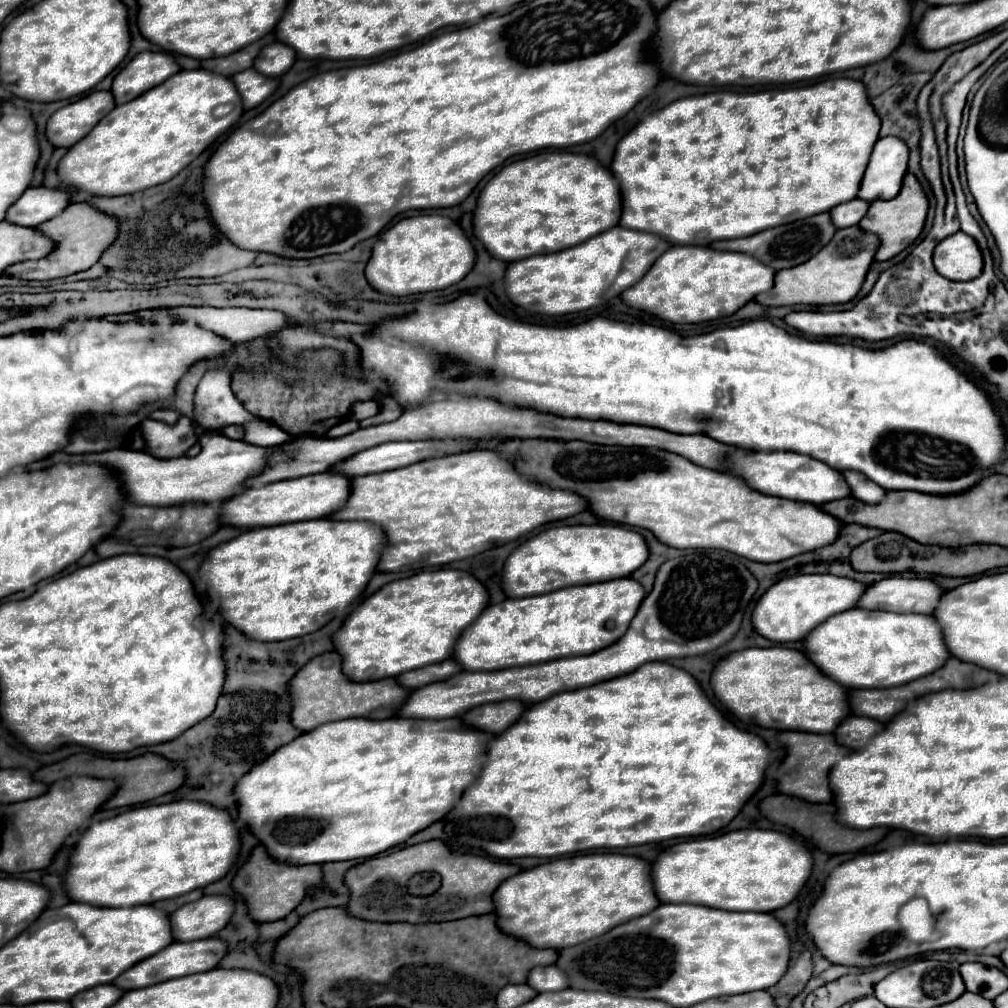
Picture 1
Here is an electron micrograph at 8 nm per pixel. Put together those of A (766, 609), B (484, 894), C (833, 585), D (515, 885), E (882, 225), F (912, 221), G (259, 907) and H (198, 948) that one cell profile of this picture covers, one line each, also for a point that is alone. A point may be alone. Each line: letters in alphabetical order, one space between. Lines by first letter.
A C
B
D
E F
G
H

